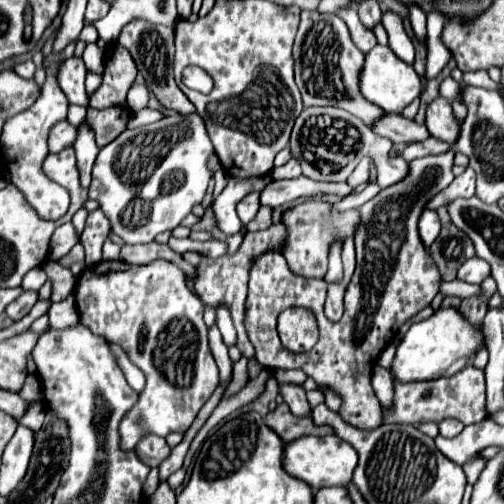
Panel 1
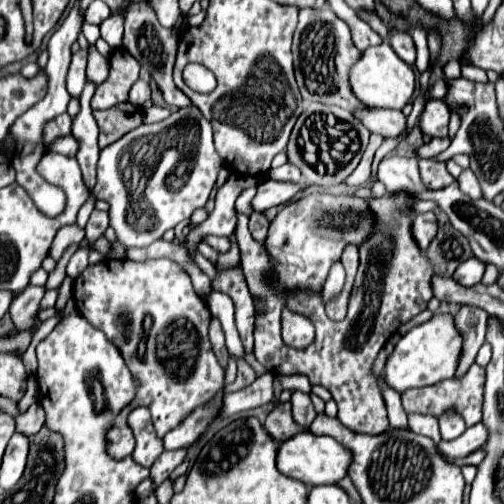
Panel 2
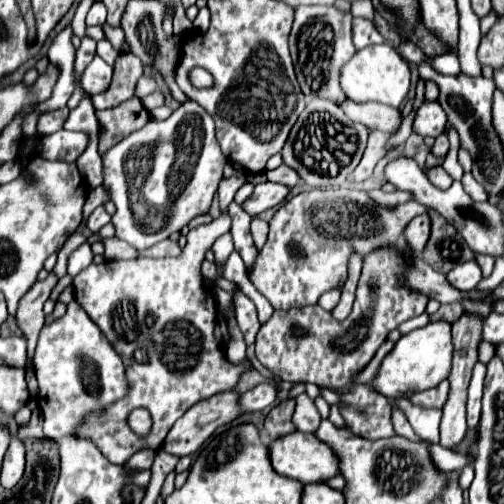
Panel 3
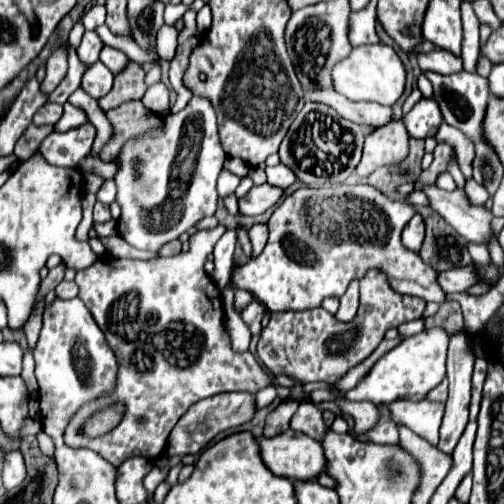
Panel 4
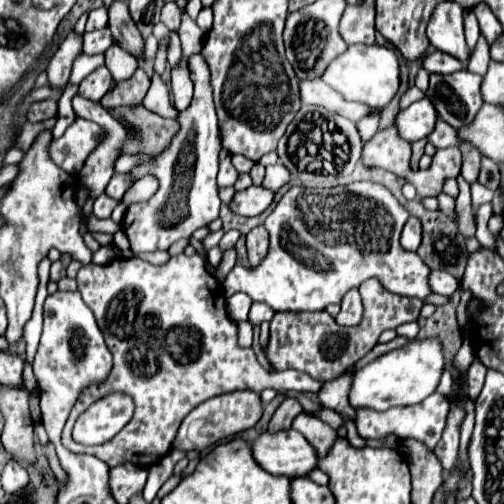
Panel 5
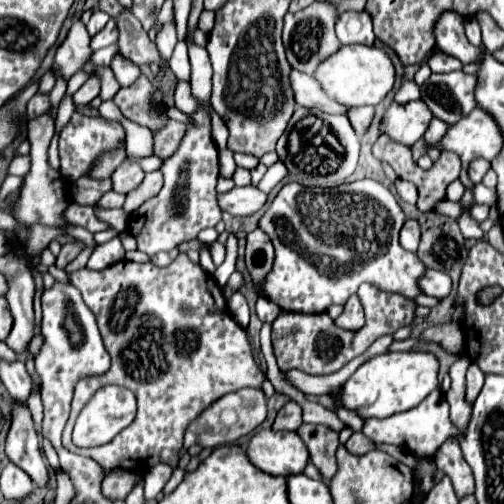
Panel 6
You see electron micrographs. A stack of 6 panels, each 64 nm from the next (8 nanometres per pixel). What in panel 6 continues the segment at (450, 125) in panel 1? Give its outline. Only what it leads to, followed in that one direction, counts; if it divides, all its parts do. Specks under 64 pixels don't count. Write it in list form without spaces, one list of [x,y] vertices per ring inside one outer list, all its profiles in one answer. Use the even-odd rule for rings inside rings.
[[[424,100],[408,102],[404,106],[394,102],[382,120],[382,134],[400,144],[412,146],[426,134],[432,116],[434,114],[428,110]]]

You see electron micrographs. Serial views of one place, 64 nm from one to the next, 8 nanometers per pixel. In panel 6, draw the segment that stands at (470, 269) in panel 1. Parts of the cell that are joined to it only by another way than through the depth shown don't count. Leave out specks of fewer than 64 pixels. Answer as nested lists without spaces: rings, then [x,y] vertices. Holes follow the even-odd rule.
[[[426,270],[424,280],[420,280],[420,288],[424,288],[424,294],[428,294],[428,296],[446,298],[452,290],[452,278],[446,272]]]

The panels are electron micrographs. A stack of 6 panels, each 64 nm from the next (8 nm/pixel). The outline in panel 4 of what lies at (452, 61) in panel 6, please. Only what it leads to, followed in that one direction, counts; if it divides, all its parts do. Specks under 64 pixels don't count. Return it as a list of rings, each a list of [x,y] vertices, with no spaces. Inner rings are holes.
[[[434,50],[430,54],[416,54],[418,66],[422,70],[434,70],[440,74],[454,74],[462,70],[462,60],[448,50]]]

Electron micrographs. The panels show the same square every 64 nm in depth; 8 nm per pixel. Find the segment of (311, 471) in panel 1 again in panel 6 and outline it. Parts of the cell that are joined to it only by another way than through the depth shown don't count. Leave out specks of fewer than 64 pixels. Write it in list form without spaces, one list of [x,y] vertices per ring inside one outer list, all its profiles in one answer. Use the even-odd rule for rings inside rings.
[[[262,430],[252,436],[246,452],[256,468],[278,476],[302,474],[310,462],[308,448],[298,432]]]

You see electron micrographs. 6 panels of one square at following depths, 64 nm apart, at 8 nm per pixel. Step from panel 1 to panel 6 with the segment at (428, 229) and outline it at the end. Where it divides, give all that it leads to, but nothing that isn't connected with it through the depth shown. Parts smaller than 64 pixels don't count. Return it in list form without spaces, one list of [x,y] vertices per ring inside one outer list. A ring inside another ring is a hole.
[[[406,220],[400,230],[400,246],[408,252],[416,252],[420,242],[420,224],[416,220]]]

